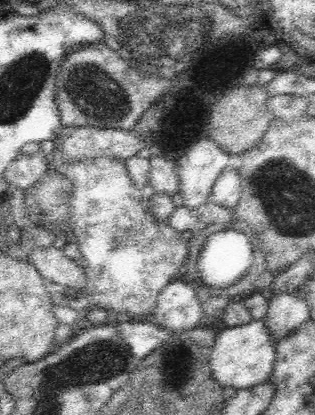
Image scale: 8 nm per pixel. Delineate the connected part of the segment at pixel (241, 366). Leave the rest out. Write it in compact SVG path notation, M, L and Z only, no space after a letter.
M252 319L248 324L227 328L218 334L210 354L210 367L221 386L241 390L269 381L275 359L276 342L271 339L264 320Z

